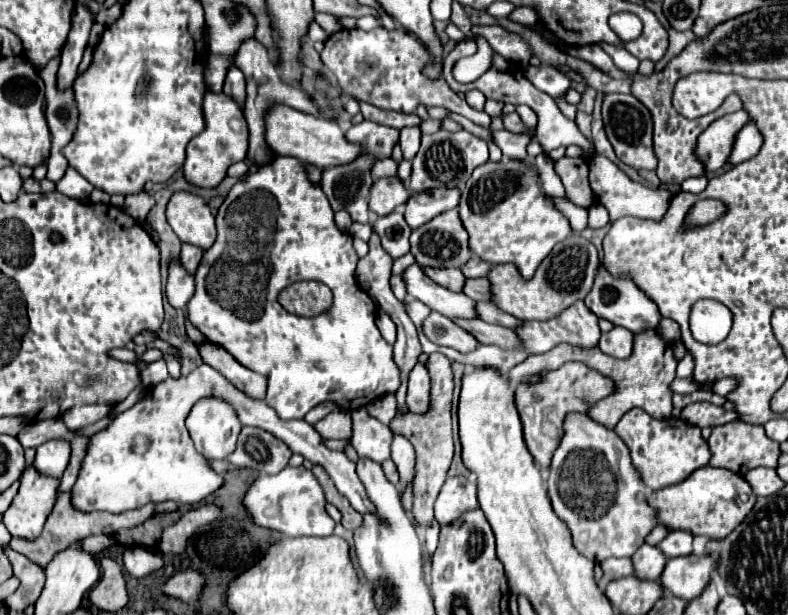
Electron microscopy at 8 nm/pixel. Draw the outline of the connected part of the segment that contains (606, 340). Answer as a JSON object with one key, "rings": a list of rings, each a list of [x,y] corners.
{"rings":[[[614,327],[612,331],[602,333],[602,337],[598,341],[598,347],[606,355],[612,355],[612,357],[620,357],[622,359],[622,357],[628,357],[632,353],[632,341],[634,341],[634,335],[628,329]]]}

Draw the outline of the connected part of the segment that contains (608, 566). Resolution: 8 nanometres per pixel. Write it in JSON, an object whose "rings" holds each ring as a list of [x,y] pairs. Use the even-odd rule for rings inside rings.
{"rings":[[[624,557],[624,559],[606,559],[600,563],[600,567],[604,569],[604,575],[606,579],[620,579],[620,577],[628,577],[634,573],[634,567],[632,567],[632,559],[630,557]]]}

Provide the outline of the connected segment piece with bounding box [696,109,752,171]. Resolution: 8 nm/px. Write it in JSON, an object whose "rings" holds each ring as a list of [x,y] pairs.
{"rings":[[[740,109],[736,113],[716,119],[698,137],[696,155],[704,163],[706,171],[718,171],[728,161],[728,153],[732,153],[732,141],[736,139],[736,133],[750,121],[752,119],[750,119],[748,111]]]}

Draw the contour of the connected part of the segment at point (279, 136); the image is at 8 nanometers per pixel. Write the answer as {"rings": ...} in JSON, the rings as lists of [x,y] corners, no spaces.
{"rings":[[[272,105],[272,109],[268,109],[268,117],[264,117],[264,141],[272,153],[292,155],[314,167],[344,165],[354,161],[362,151],[360,145],[344,139],[344,131],[338,127],[338,123],[296,111],[288,105]]]}

